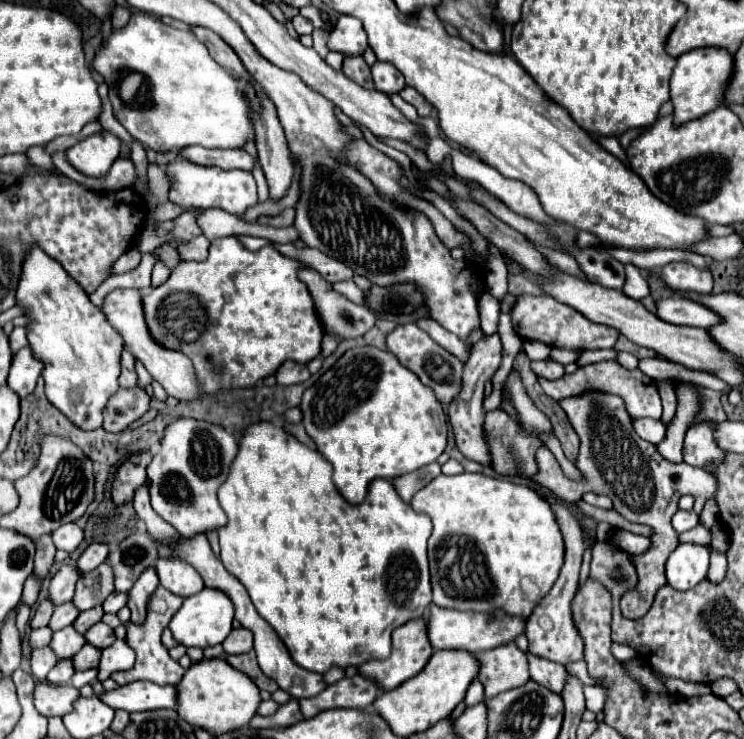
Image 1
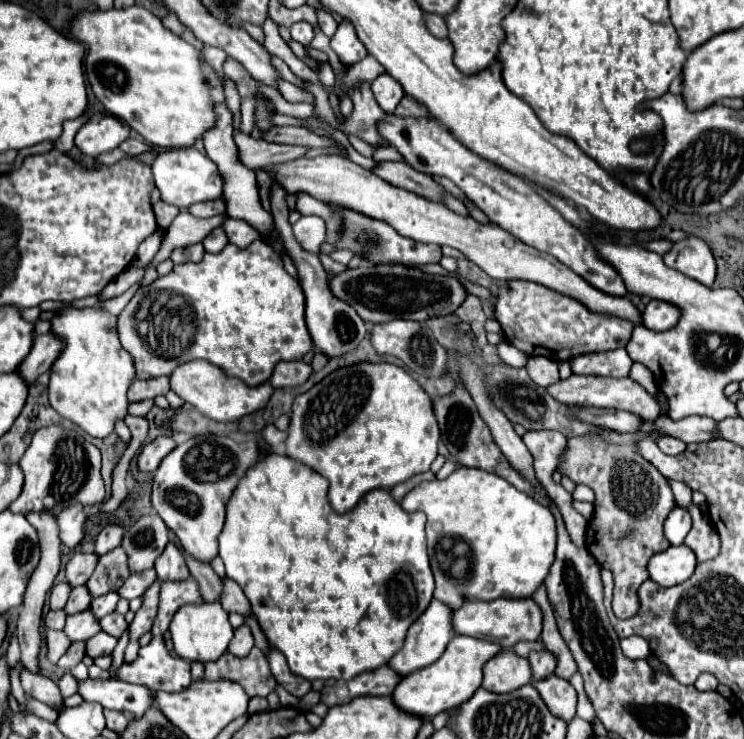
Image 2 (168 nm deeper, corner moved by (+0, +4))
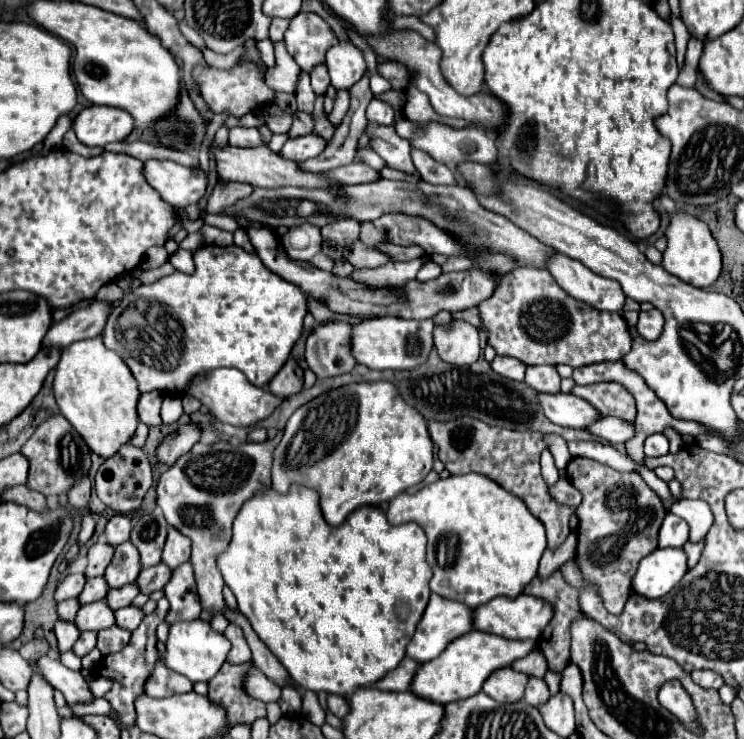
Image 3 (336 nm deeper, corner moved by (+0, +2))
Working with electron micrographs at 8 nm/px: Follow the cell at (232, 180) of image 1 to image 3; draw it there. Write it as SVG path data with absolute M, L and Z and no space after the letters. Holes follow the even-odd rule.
M146 160L144 176L162 200L174 208L200 202L208 190L208 176L200 166L182 166L172 160Z

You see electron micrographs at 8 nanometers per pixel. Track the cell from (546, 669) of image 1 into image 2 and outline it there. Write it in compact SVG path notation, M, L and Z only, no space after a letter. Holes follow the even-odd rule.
M550 676L546 682L534 682L534 688L556 718L570 722L576 716L576 690L568 680Z

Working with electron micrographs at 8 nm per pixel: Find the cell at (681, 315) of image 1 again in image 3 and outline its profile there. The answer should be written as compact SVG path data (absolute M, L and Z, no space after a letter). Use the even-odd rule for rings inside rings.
M652 308L650 312L640 312L640 320L636 324L638 334L646 340L656 340L662 334L664 328L664 316L662 312L658 312L656 308Z

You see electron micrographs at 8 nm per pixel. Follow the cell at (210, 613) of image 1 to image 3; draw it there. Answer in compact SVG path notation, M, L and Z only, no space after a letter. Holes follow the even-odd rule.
M190 620L190 622L176 622L170 626L170 636L166 640L166 656L164 662L178 674L184 674L192 682L208 682L220 666L226 662L226 654L230 652L230 640L222 632L216 632L210 622L206 620Z

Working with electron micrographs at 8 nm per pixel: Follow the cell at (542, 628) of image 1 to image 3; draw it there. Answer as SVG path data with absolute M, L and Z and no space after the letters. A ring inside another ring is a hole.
M530 676L528 680L528 686L526 686L526 694L524 694L524 700L532 706L538 706L542 702L546 702L550 698L550 692L544 684L544 678L536 678L536 676Z

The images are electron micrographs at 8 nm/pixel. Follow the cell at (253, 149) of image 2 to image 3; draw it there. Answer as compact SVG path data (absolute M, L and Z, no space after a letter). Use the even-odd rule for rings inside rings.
M306 134L306 136L296 136L296 138L290 138L282 150L280 150L280 156L282 158L290 158L294 162L304 162L308 158L300 158L300 156L318 156L326 146L326 140L318 134Z

